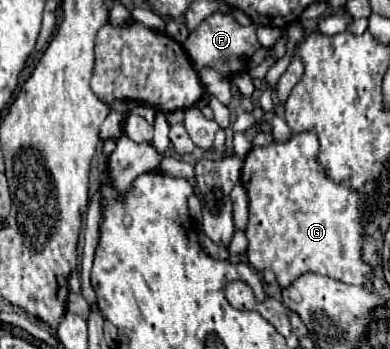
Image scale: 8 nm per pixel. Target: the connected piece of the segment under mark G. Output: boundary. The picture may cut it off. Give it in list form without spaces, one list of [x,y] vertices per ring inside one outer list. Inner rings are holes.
[[[313,132],[293,134],[287,142],[273,142],[265,148],[249,150],[241,170],[241,184],[249,196],[249,224],[245,230],[249,240],[249,262],[259,270],[271,268],[283,288],[307,272],[363,286],[369,280],[371,268],[361,260],[359,196],[325,176],[317,162],[317,150],[319,142]]]

